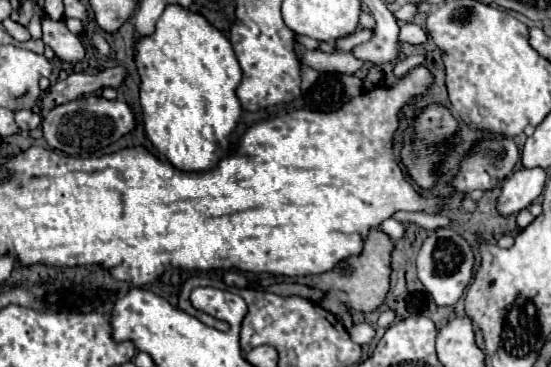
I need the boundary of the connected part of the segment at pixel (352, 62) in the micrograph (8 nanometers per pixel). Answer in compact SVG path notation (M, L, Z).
M308 50L302 56L302 62L318 72L338 72L338 74L354 74L360 66L362 60L356 60L350 52L348 54L332 54L332 52L318 52L318 50Z

